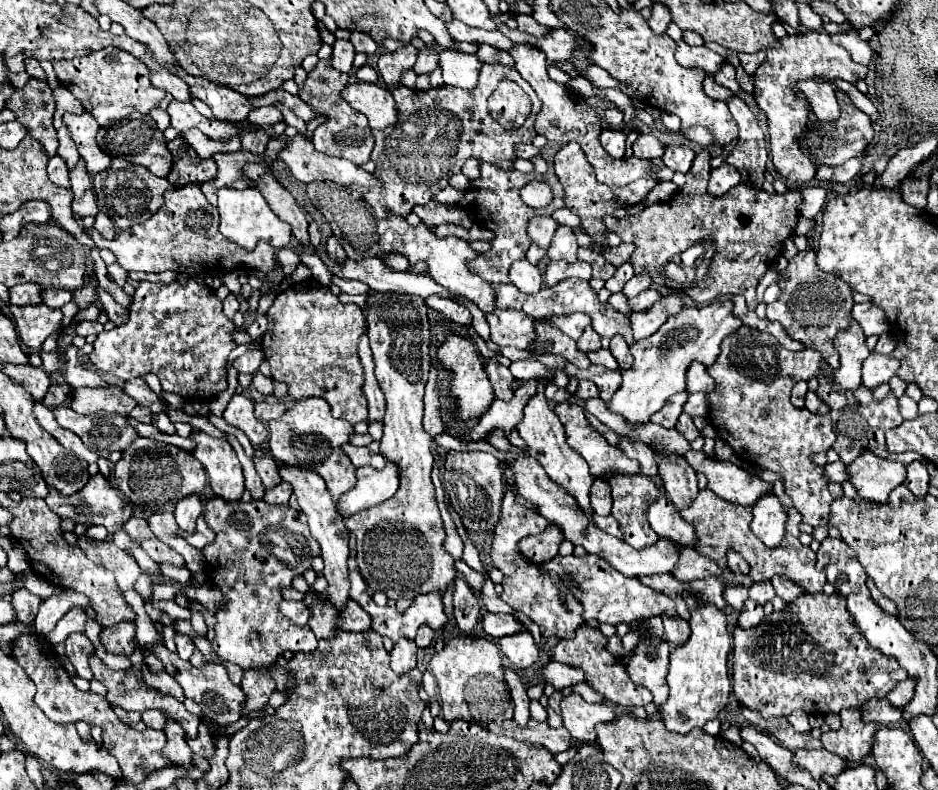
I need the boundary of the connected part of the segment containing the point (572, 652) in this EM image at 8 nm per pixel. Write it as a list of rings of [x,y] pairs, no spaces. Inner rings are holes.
[[[582,625],[576,631],[574,639],[564,639],[564,641],[560,641],[554,647],[554,659],[560,661],[560,663],[566,663],[570,667],[582,669],[586,673],[586,683],[590,687],[594,687],[598,693],[602,693],[604,699],[614,703],[614,705],[622,705],[622,707],[636,707],[636,705],[640,705],[640,707],[646,707],[648,703],[652,703],[650,691],[646,691],[646,687],[638,687],[626,675],[626,667],[624,667],[622,659],[614,659],[606,651],[606,643],[608,643],[608,639],[598,629]]]

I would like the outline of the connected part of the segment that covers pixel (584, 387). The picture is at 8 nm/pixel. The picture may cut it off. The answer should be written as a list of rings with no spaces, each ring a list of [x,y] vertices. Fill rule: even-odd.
[[[580,381],[578,391],[576,391],[576,395],[580,399],[594,399],[594,397],[598,397],[598,393],[600,393],[598,387],[594,383],[590,383],[590,381]]]

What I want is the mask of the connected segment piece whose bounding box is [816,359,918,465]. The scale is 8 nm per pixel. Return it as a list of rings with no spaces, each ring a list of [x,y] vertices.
[[[822,359],[822,371],[826,373],[824,377],[818,377],[820,381],[820,387],[818,387],[818,395],[822,401],[826,401],[830,405],[830,417],[832,417],[832,423],[834,423],[834,433],[836,433],[836,441],[832,445],[832,449],[840,455],[840,459],[850,465],[862,451],[872,451],[876,453],[878,457],[882,459],[888,459],[888,461],[902,461],[904,465],[918,459],[918,455],[892,455],[888,453],[886,449],[886,443],[884,443],[884,433],[892,427],[898,427],[902,423],[902,417],[898,413],[898,399],[888,393],[882,401],[876,401],[874,395],[872,395],[872,389],[868,387],[858,387],[854,391],[842,391],[842,393],[836,393],[832,387],[830,387],[830,379],[834,379],[834,371],[826,365],[826,361]]]

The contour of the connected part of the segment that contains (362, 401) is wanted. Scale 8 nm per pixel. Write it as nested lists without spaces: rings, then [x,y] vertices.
[[[306,281],[280,293],[268,309],[266,319],[268,329],[262,335],[262,351],[270,361],[272,377],[288,385],[286,399],[300,401],[308,397],[322,397],[330,405],[334,417],[346,419],[352,425],[358,421],[366,421],[368,403],[362,393],[364,369],[358,357],[358,339],[366,331],[366,319],[362,309],[356,303],[342,305],[328,287],[316,281]]]

